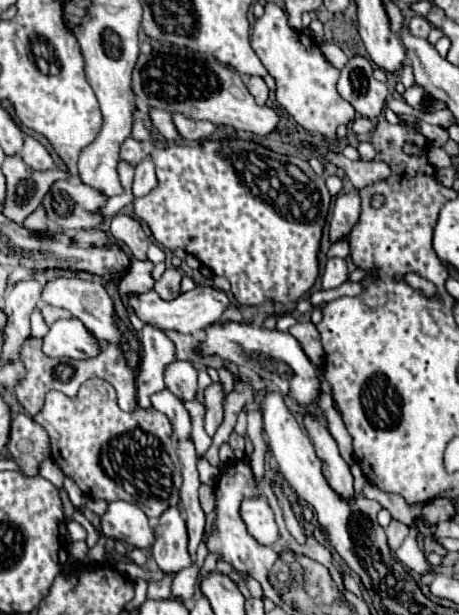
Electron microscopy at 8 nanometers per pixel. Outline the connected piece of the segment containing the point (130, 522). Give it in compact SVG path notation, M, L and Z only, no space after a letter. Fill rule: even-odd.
M110 501L100 515L102 533L110 539L118 539L130 547L148 549L152 545L152 527L146 513L126 501Z

